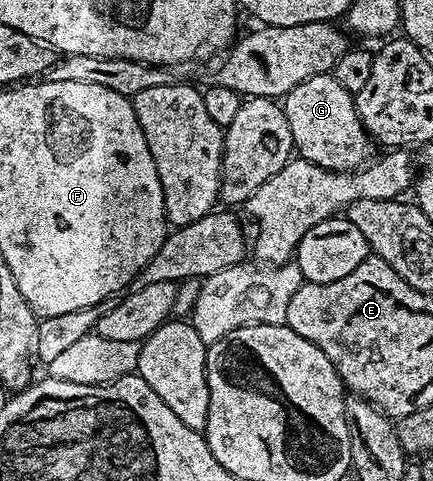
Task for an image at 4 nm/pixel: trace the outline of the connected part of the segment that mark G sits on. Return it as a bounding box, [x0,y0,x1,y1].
[280,73,372,170]

